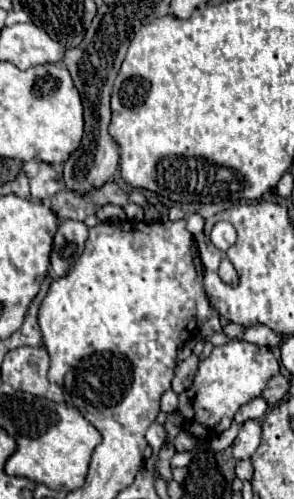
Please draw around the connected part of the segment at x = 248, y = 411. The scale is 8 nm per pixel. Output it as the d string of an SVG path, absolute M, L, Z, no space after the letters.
M254 397L250 403L246 403L246 405L242 405L242 407L238 409L234 421L236 421L238 425L242 425L242 423L248 421L248 419L262 419L262 417L266 415L266 411L268 411L266 401L264 401L262 397Z

